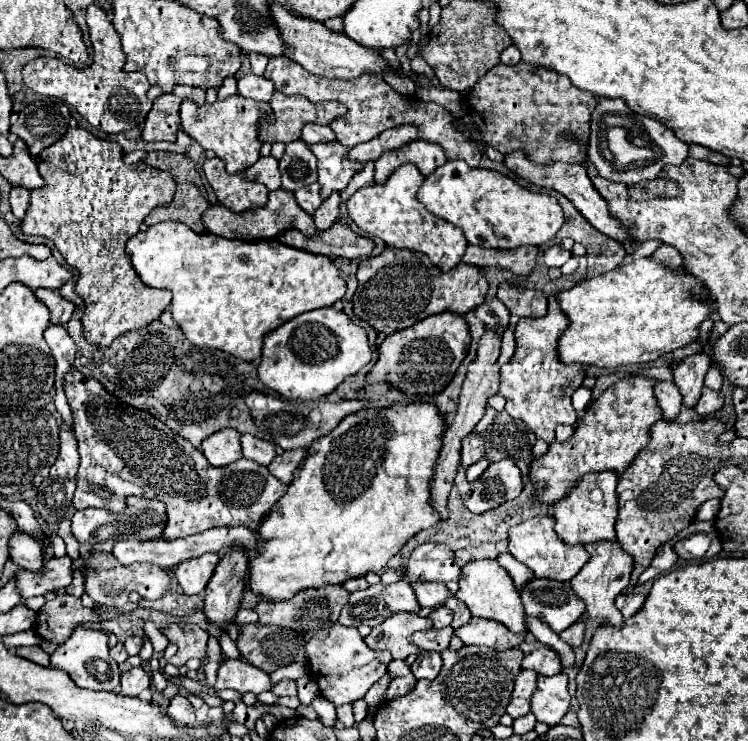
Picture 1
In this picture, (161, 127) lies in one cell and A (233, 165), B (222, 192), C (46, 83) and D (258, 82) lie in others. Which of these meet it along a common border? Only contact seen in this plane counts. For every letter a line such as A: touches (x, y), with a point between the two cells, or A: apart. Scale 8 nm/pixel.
A: touches (179, 114)
B: apart
C: touches (147, 114)
D: apart

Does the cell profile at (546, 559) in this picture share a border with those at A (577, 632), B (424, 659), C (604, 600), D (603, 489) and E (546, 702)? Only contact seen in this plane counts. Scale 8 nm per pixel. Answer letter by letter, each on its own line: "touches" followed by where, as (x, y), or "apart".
A: apart
B: apart
C: touches (583, 564)
D: touches (560, 537)
E: apart

